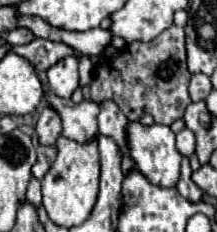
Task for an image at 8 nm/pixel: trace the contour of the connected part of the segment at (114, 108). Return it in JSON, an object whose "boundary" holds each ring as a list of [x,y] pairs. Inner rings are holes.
{"boundary":[[[102,101],[100,113],[98,113],[98,133],[112,137],[118,143],[118,147],[122,149],[122,153],[124,153],[124,159],[122,159],[124,173],[128,173],[134,167],[134,161],[130,159],[128,147],[126,147],[126,125],[128,125],[128,119],[118,109],[118,105],[114,101]]]}

